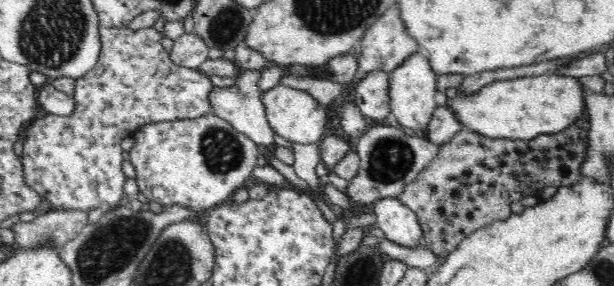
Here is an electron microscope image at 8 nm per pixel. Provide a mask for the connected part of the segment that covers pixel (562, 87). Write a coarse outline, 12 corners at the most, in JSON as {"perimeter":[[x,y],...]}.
{"perimeter":[[492,80],[446,90],[443,105],[480,137],[531,139],[583,114],[584,80]]}

